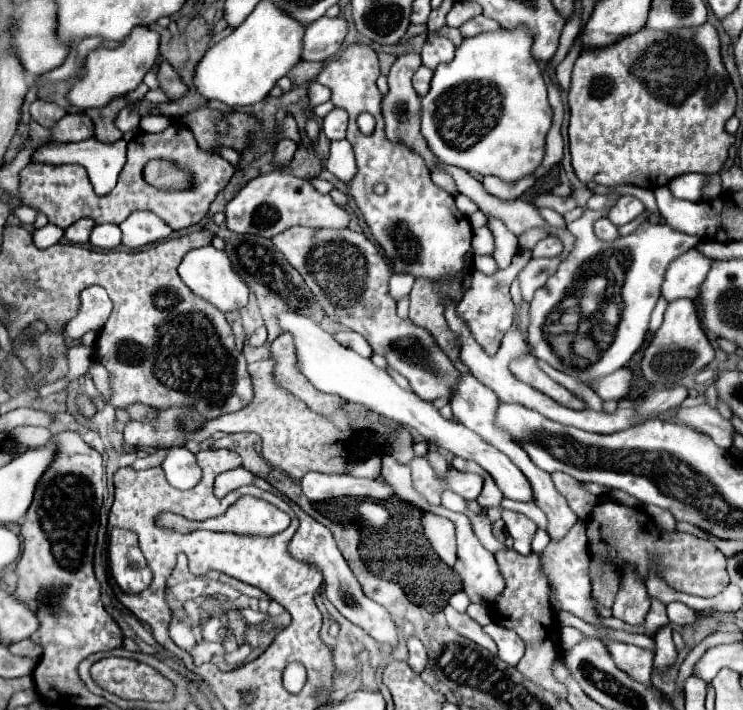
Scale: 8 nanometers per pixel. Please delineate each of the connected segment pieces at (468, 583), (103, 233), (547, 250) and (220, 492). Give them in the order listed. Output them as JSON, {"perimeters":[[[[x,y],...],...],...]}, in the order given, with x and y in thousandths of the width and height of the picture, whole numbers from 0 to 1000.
{"perimeters":[[[[619,723],[619,735],[611,735],[611,739],[615,765],[612,806],[623,817],[623,831],[631,837],[634,848],[664,851],[680,828],[666,783],[645,766],[629,727]]],[[[136,315],[125,321],[122,330],[122,344],[128,349],[139,349],[139,352],[152,352],[163,344],[163,324],[155,315]]],[[[736,332],[734,338],[728,338],[728,341],[723,341],[723,346],[717,349],[717,361],[720,363],[725,363],[725,361],[731,361],[731,363],[742,363],[742,361],[752,361],[758,355],[758,344],[755,344],[755,338],[750,335],[750,332]]],[[[316,659],[316,662],[306,662],[306,665],[300,665],[300,668],[292,670],[292,676],[289,676],[289,699],[292,699],[292,701],[300,701],[300,699],[306,699],[308,693],[314,693],[314,690],[319,690],[319,687],[324,687],[324,685],[335,685],[335,682],[341,682],[341,685],[346,685],[346,687],[351,687],[351,690],[367,693],[365,682],[357,679],[354,673],[338,668],[338,665],[330,662],[330,659]]]]}

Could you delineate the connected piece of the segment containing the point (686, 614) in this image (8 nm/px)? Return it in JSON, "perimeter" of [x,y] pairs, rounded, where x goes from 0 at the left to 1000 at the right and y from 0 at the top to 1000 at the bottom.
{"perimeter":[[[903,848],[898,854],[898,868],[900,868],[900,873],[906,879],[933,879],[935,870],[938,870],[938,865],[927,854],[922,854],[917,848]]]}

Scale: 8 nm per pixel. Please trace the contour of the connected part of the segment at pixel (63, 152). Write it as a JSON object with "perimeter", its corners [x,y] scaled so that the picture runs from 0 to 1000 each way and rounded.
{"perimeter":[[[117,194],[112,200],[96,200],[96,203],[61,203],[55,206],[47,217],[44,217],[44,228],[58,228],[58,231],[90,231],[90,228],[98,228],[98,231],[109,231],[117,245],[120,245],[120,254],[128,259],[128,270],[141,276],[147,273],[155,259],[157,259],[157,248],[160,242],[166,239],[166,231],[168,231],[168,214],[171,214],[171,200],[168,197],[157,197],[157,200],[149,200],[149,203],[141,203],[141,200],[133,200],[131,194]]]}

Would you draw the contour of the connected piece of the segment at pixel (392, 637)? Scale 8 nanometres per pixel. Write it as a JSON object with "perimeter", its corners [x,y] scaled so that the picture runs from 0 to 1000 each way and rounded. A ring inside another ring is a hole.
{"perimeter":[[[397,713],[397,724],[402,730],[402,744],[397,749],[397,755],[389,763],[389,780],[410,794],[424,794],[427,803],[435,808],[437,817],[437,839],[443,842],[443,848],[478,882],[489,885],[499,899],[505,899],[507,904],[524,907],[524,910],[534,910],[537,899],[534,899],[534,882],[529,876],[529,868],[524,865],[524,859],[502,845],[497,845],[489,831],[486,823],[480,820],[480,814],[475,811],[472,800],[467,797],[467,789],[459,783],[448,752],[443,749],[443,744],[437,744],[435,738],[429,738],[424,730],[419,730],[416,724],[410,724],[402,713]]]}

